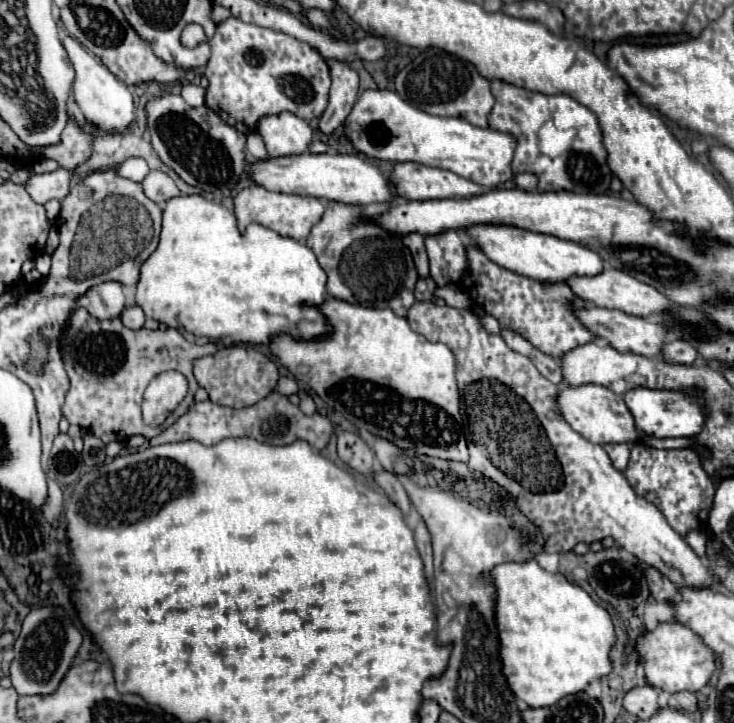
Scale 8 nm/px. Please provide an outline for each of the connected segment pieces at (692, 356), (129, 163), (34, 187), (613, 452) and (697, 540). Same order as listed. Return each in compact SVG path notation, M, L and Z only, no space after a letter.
M671 338L669 346L665 346L665 360L675 364L695 364L699 360L699 352L691 342L683 338Z
M127 158L119 170L117 170L123 178L133 180L133 182L141 182L147 174L149 174L149 166L145 164L143 158Z
M57 168L45 174L31 174L25 188L37 204L45 204L51 198L57 198L57 200L65 198L69 194L71 178L73 178L73 170Z
M621 442L621 444L605 444L603 448L609 454L613 466L623 472L627 462L629 462L629 444L625 444L625 442Z
M691 530L691 532L685 536L685 540L687 540L687 544L695 550L697 556L703 558L703 556L707 554L707 536L705 536L703 530Z

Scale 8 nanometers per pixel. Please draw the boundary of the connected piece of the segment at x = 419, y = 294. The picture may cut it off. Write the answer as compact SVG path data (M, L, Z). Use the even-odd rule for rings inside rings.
M419 278L417 286L415 286L415 298L417 298L419 302L421 302L421 300L431 300L435 288L437 288L437 284L435 284L431 278Z

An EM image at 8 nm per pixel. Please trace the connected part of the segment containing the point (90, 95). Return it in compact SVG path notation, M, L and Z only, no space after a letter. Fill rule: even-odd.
M65 38L63 46L75 68L73 96L75 96L75 102L79 104L79 108L83 110L87 122L113 136L127 132L135 124L135 100L133 100L133 94L129 92L129 88L123 82L119 82L117 76L111 74L103 66L103 62L97 56L93 56L91 52L87 52L81 46L81 42L77 42L75 38Z

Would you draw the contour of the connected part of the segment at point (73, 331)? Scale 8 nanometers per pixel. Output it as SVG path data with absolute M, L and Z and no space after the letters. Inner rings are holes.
M73 308L71 316L69 316L69 322L67 322L67 328L63 330L61 338L59 338L59 354L61 354L61 360L63 360L63 366L65 366L65 372L69 376L69 392L65 394L65 402L63 402L63 416L67 418L69 424L77 424L85 430L89 430L91 434L95 434L97 438L101 438L105 444L113 442L113 440L121 440L121 442L127 442L131 436L135 434L141 434L145 436L147 440L157 436L165 424L173 424L181 414L185 414L185 410L193 404L193 394L195 390L199 388L195 378L193 378L193 358L201 358L205 354L215 354L217 352L217 346L215 344L193 344L193 342L187 342L183 338L183 334L175 328L167 328L167 330L147 330L147 328L139 328L139 330L131 330L127 326L123 326L123 322L119 318L111 318L111 320L103 320L103 330L99 326L99 332L93 330L91 326L91 314L85 310L85 308ZM165 370L179 370L183 372L183 376L189 380L189 392L185 396L185 400L177 406L177 410L167 418L165 424L161 426L145 426L143 424L143 418L141 418L141 402L143 402L143 392L147 388L147 384L161 372Z

